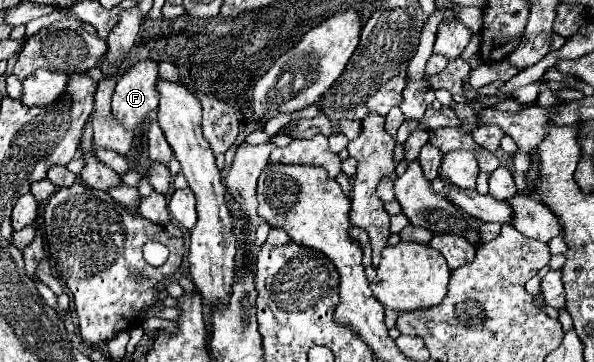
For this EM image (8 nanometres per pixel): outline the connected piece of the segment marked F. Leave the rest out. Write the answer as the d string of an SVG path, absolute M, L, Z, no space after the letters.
M140 60L116 82L112 94L112 114L126 128L134 130L158 108L158 62Z

